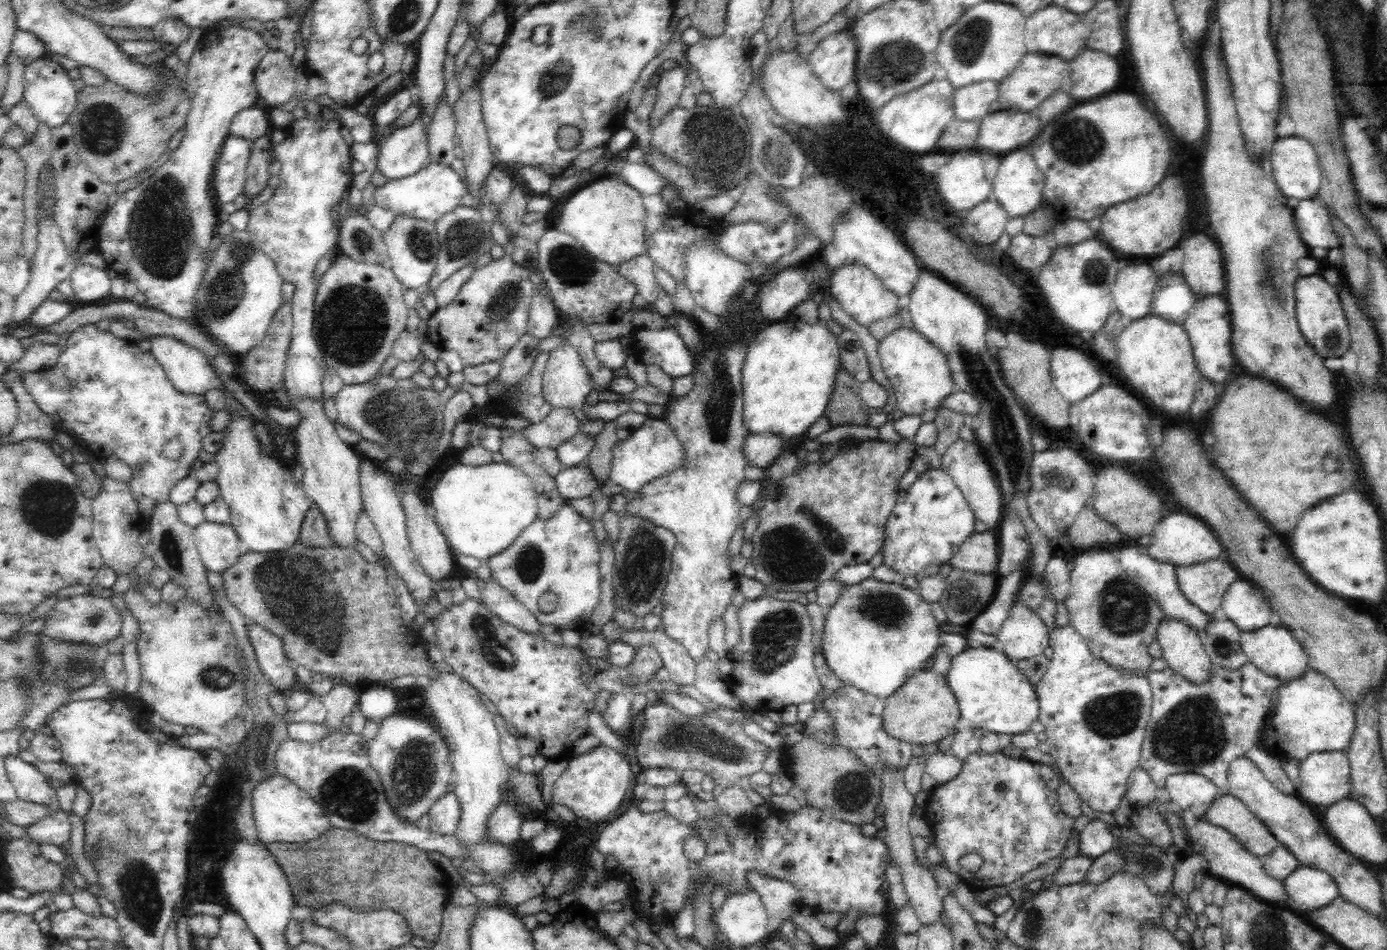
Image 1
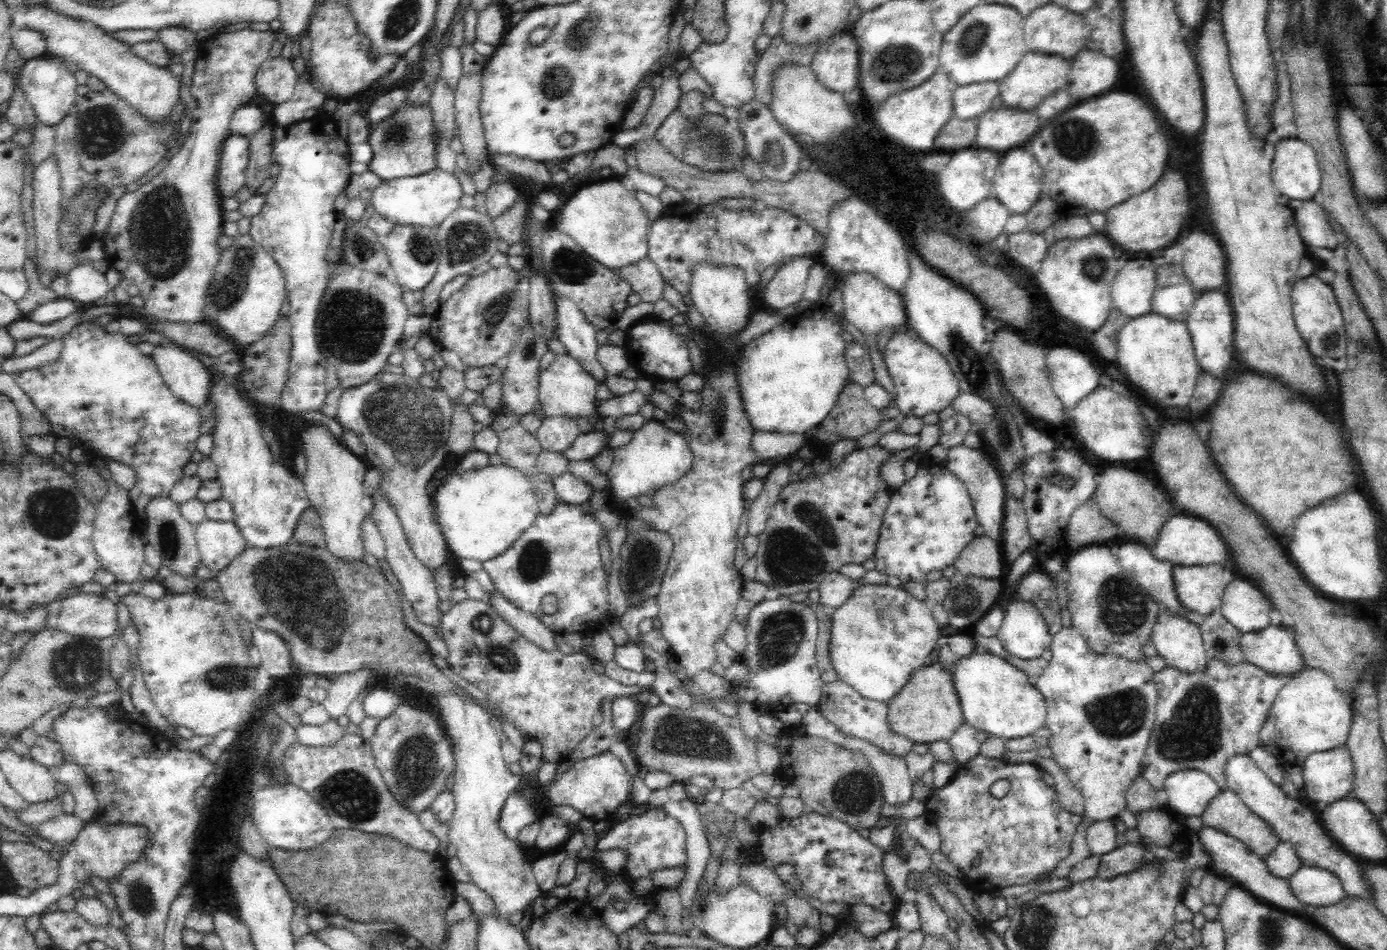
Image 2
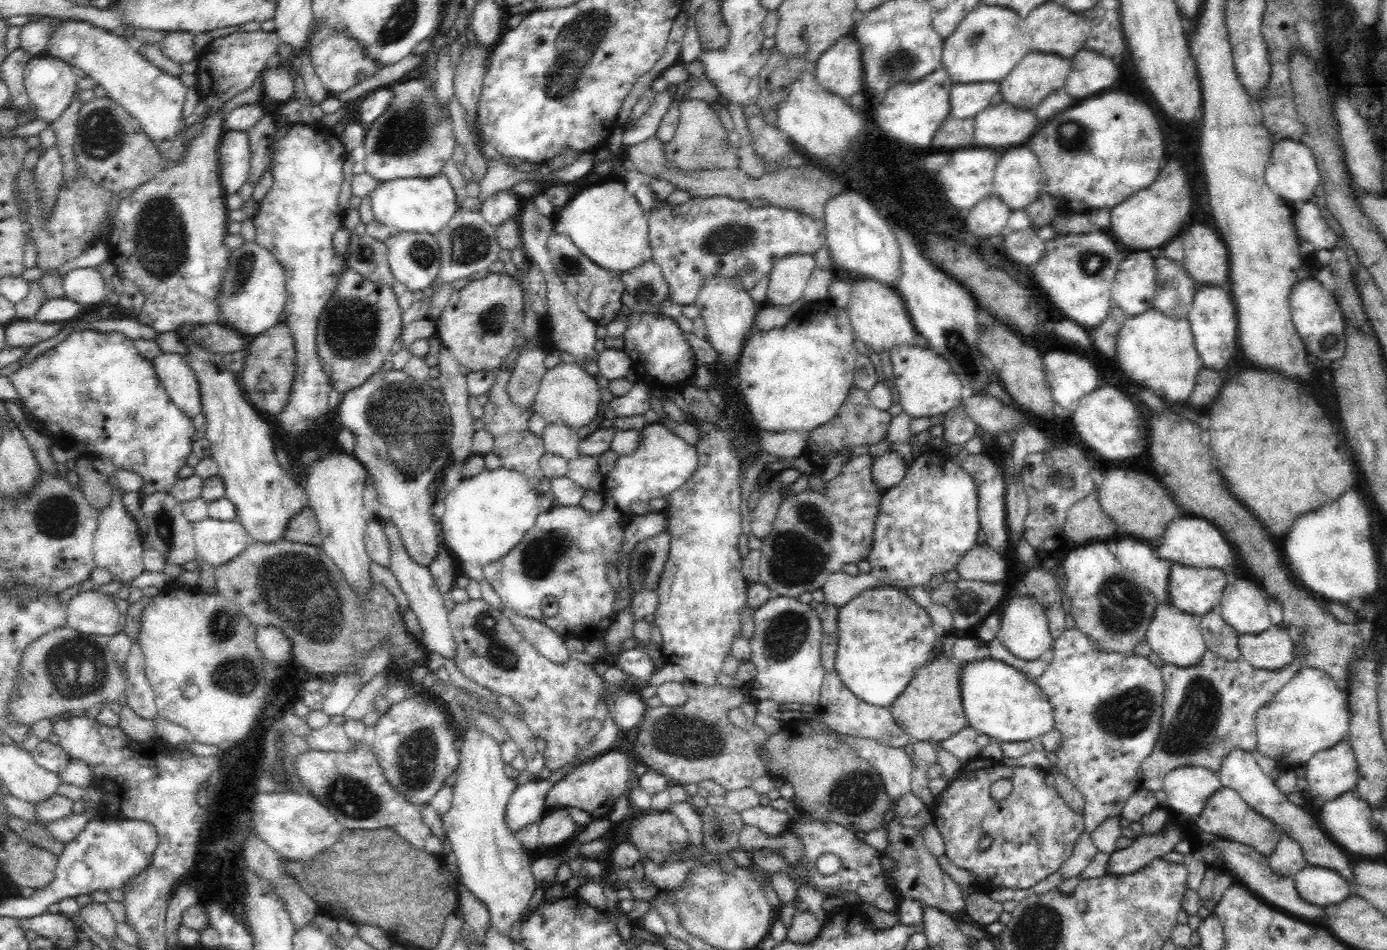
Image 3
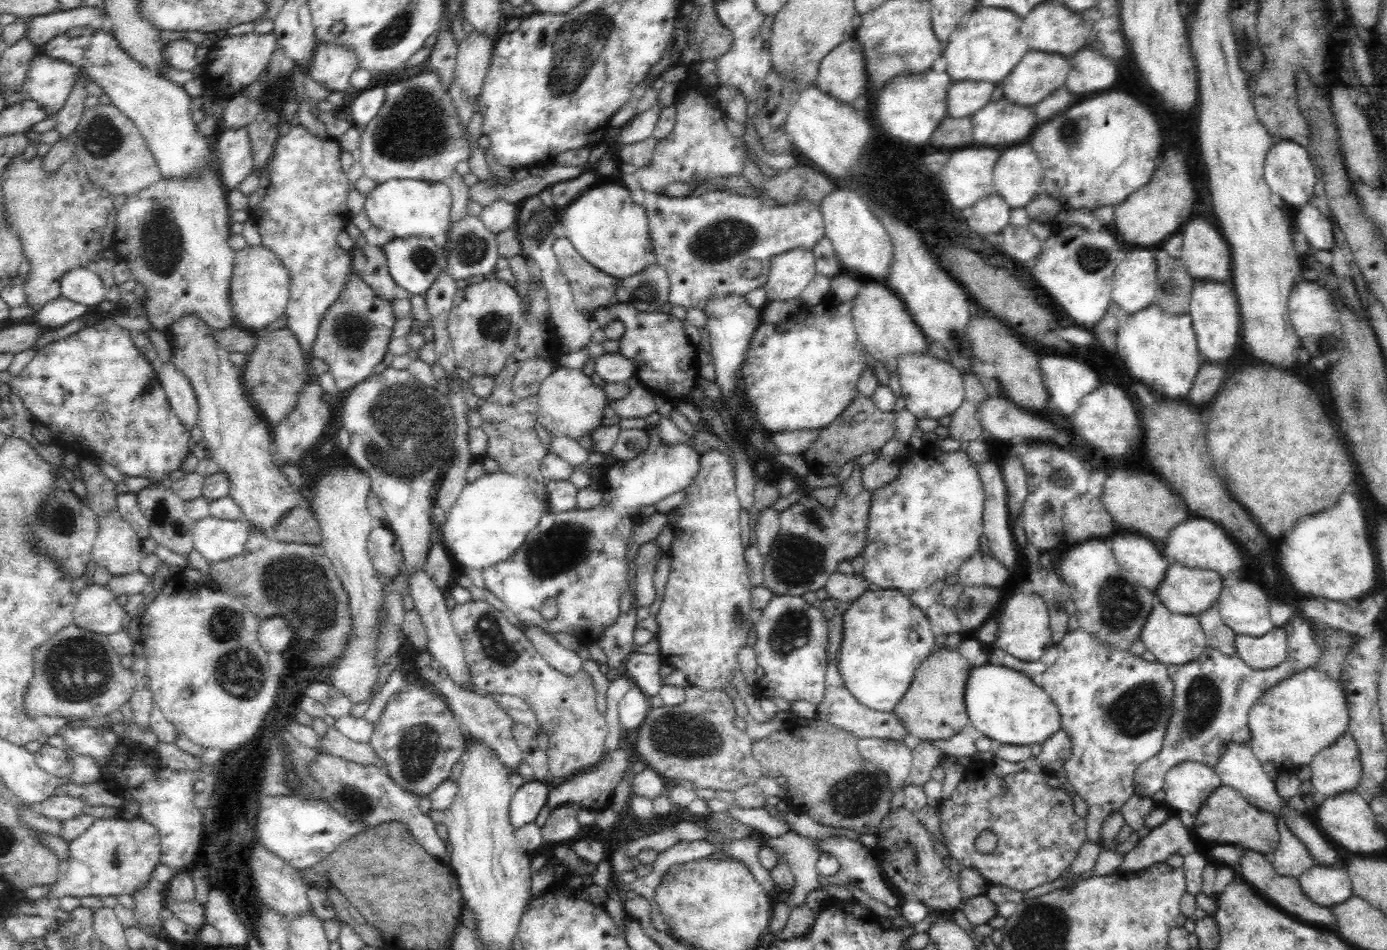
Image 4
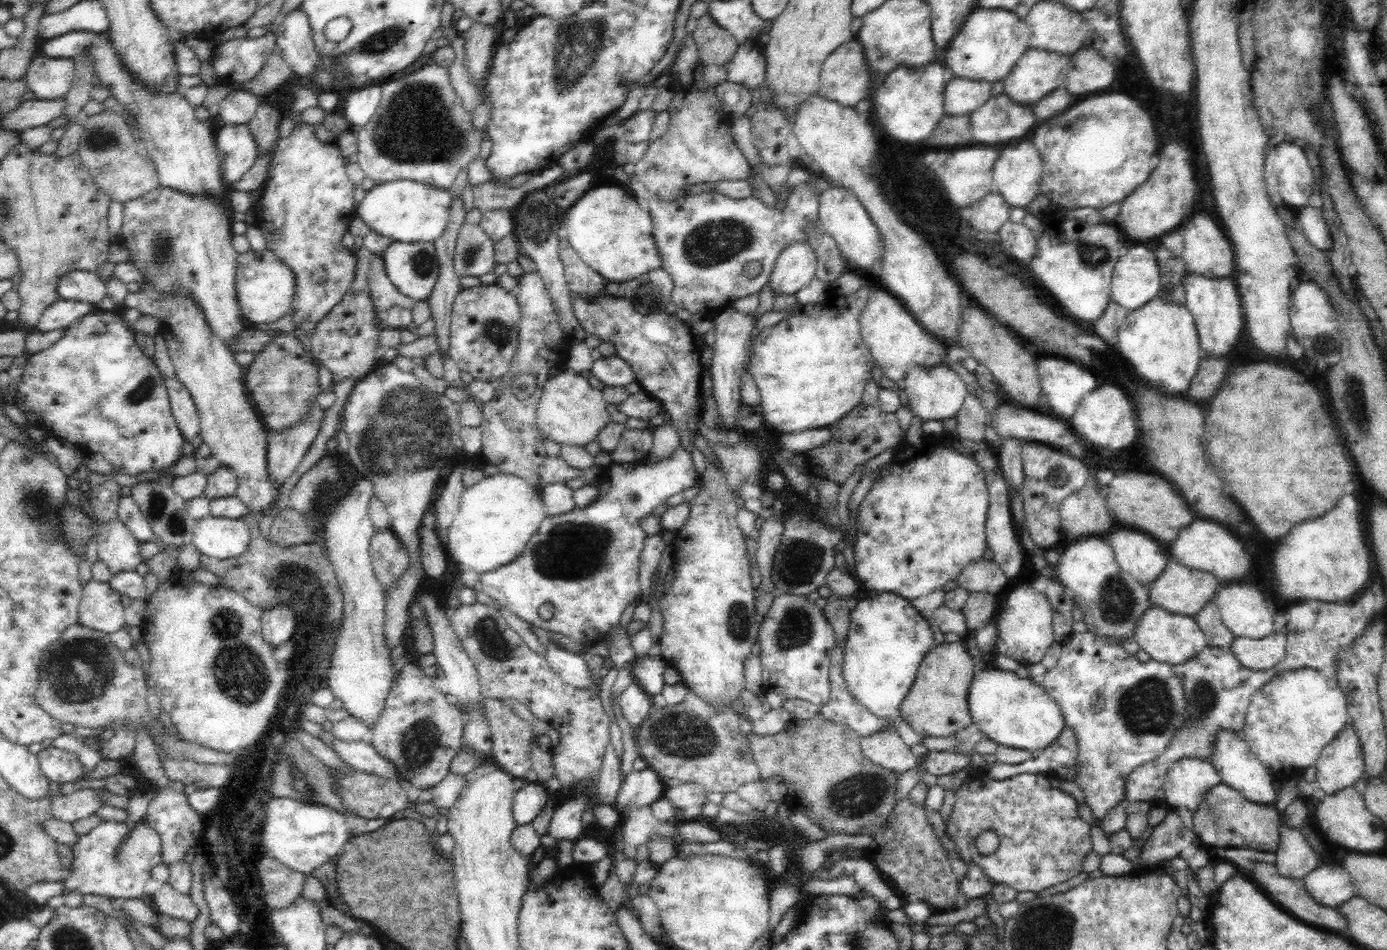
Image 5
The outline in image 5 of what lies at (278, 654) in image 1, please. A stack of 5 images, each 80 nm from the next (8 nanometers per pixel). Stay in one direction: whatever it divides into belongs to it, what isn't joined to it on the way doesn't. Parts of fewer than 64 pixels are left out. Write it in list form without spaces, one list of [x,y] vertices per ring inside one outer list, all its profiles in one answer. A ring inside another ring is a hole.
[[[276,604],[263,610],[261,631],[264,640],[272,646],[280,646],[296,630],[297,614],[291,604]]]

